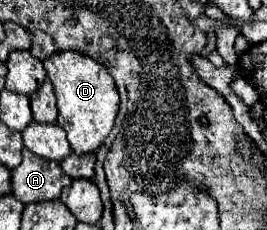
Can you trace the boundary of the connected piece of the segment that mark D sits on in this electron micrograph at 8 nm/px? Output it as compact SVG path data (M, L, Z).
M77 51L53 53L51 59L43 61L43 65L57 95L57 125L65 129L73 153L95 153L103 145L105 137L111 133L115 117L119 113L119 93L113 77L109 75L107 67L95 63L87 55L79 55Z

